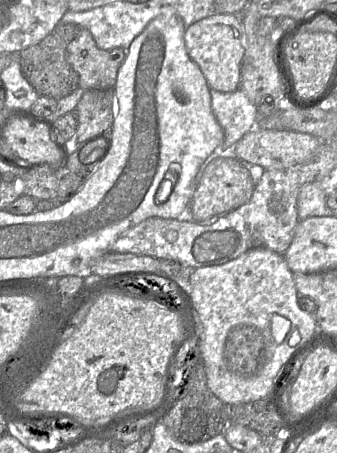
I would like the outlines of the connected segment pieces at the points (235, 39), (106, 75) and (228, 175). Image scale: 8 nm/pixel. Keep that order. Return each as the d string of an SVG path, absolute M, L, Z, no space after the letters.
M216 13L201 19L185 29L184 41L188 55L200 67L210 89L228 93L240 87L246 36L239 14Z
M80 29L66 48L66 60L78 74L79 87L85 90L113 89L125 58L126 49L99 48L87 29Z
M219 157L211 161L202 172L194 189L190 208L195 222L214 222L246 204L255 189L255 179L240 160Z

